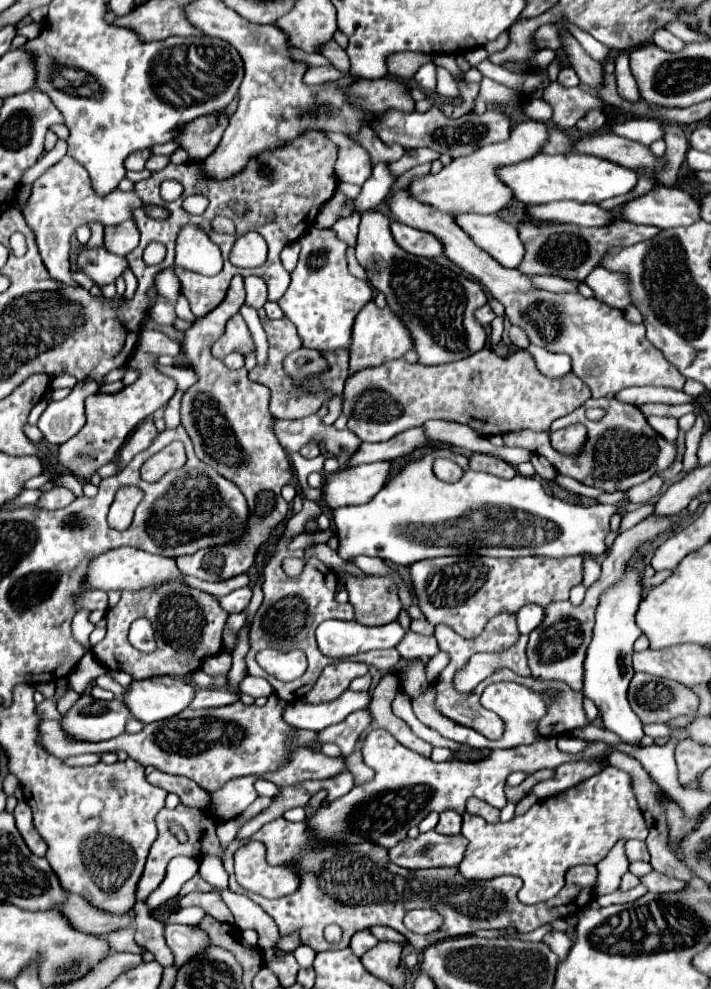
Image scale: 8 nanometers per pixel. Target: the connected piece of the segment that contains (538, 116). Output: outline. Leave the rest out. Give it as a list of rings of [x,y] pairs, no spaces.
[[[530,99],[525,103],[525,114],[533,120],[545,122],[552,117],[553,110],[543,99]]]

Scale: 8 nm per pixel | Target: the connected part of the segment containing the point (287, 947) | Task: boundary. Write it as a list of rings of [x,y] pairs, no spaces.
[[[299,932],[287,934],[287,936],[283,936],[283,938],[277,942],[277,948],[285,950],[285,952],[293,952],[297,946],[301,946],[301,940],[299,940]]]

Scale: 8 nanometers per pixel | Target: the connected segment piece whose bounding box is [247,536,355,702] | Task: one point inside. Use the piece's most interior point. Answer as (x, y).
(293, 607)

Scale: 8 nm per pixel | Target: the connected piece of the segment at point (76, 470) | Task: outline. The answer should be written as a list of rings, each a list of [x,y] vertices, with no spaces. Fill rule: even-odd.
[[[135,350],[133,356],[129,358],[129,366],[141,370],[141,376],[133,384],[125,386],[123,390],[119,390],[115,394],[97,392],[97,394],[91,394],[85,398],[85,404],[87,404],[85,406],[85,416],[87,416],[85,426],[73,438],[63,442],[57,450],[57,458],[63,468],[67,468],[71,474],[75,474],[83,480],[91,480],[91,476],[101,466],[105,466],[107,462],[111,462],[117,456],[117,452],[123,446],[123,442],[127,440],[127,436],[143,420],[147,420],[151,414],[155,414],[159,408],[163,408],[171,400],[171,396],[177,392],[177,382],[173,378],[157,372],[153,366],[155,362],[157,362],[157,356]]]

